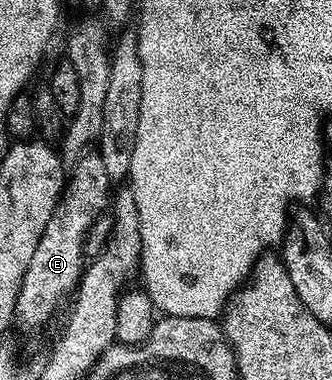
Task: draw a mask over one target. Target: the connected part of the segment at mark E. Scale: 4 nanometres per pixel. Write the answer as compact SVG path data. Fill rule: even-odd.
M97 152L81 155L71 166L74 167L69 167L66 185L62 187L62 194L52 212L52 220L48 220L44 236L40 236L40 244L36 244L36 252L20 284L16 318L26 326L48 325L54 313L61 308L66 294L68 298L77 291L78 281L84 273L84 259L87 257L86 233L93 228L102 209L105 206L107 209L112 194L110 177L108 172L104 172L104 160Z

